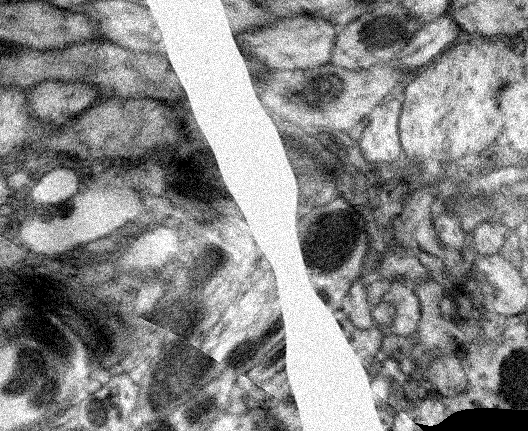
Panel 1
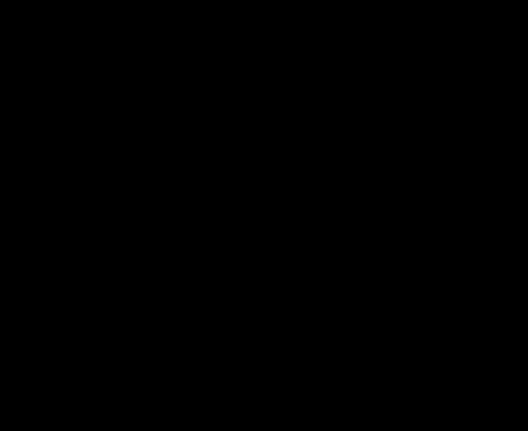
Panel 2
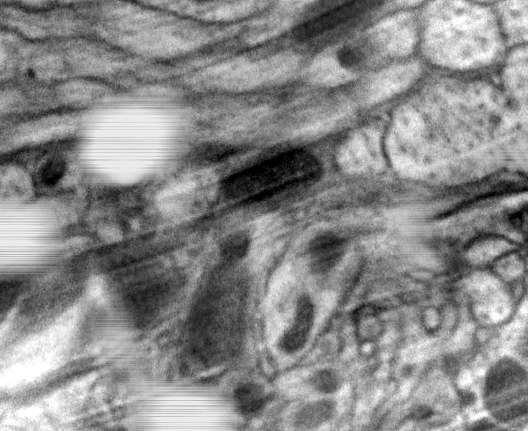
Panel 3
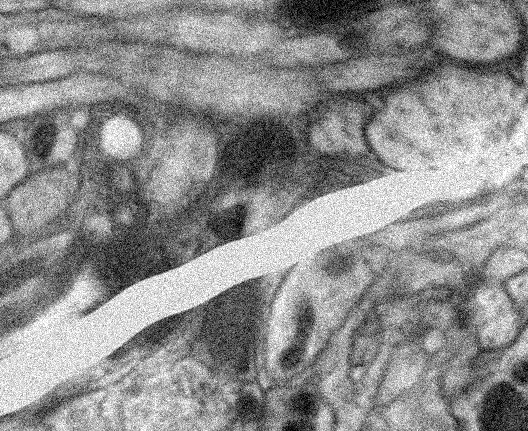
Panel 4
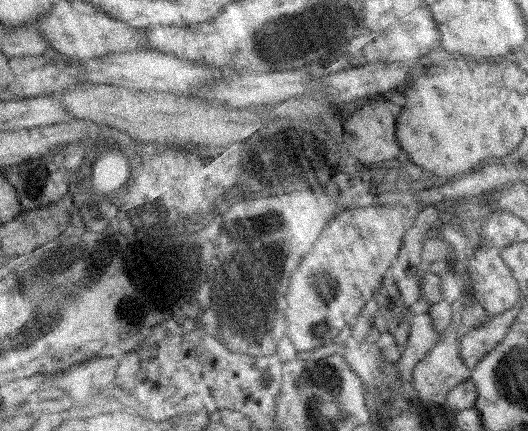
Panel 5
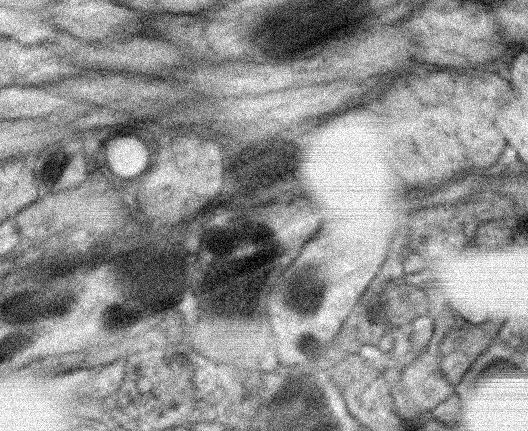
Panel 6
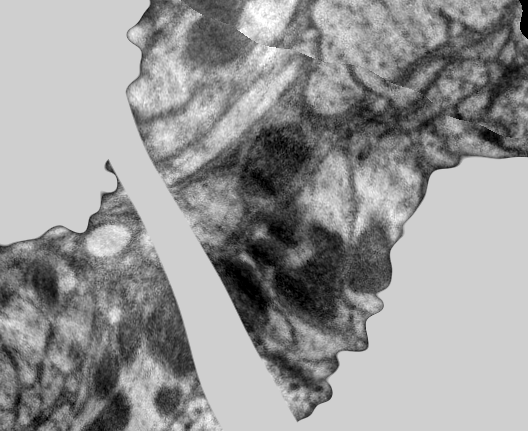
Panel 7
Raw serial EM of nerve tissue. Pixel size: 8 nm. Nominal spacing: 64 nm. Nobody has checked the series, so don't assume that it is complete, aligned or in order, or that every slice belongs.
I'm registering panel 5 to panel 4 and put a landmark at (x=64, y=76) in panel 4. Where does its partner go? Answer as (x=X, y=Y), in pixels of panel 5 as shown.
(x=63, y=120)

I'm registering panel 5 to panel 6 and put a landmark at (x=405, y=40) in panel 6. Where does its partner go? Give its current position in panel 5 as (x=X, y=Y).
(x=423, y=28)

